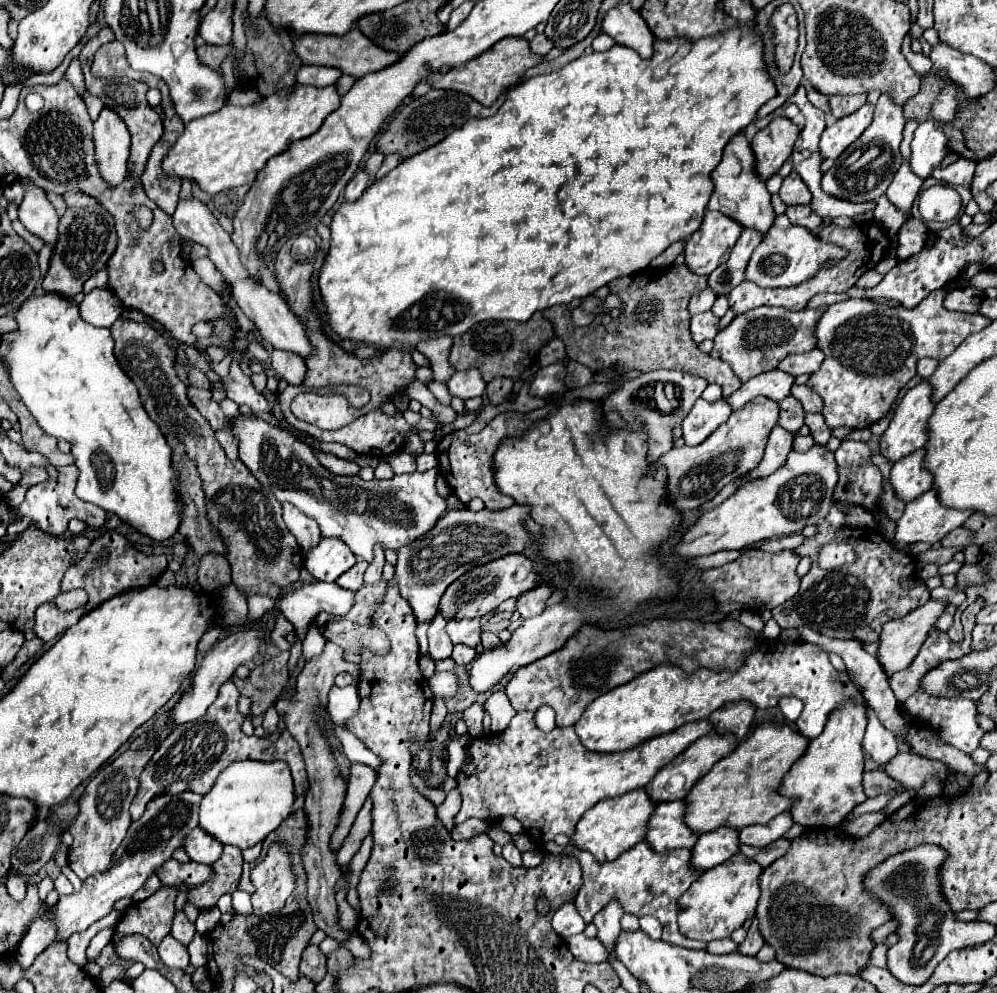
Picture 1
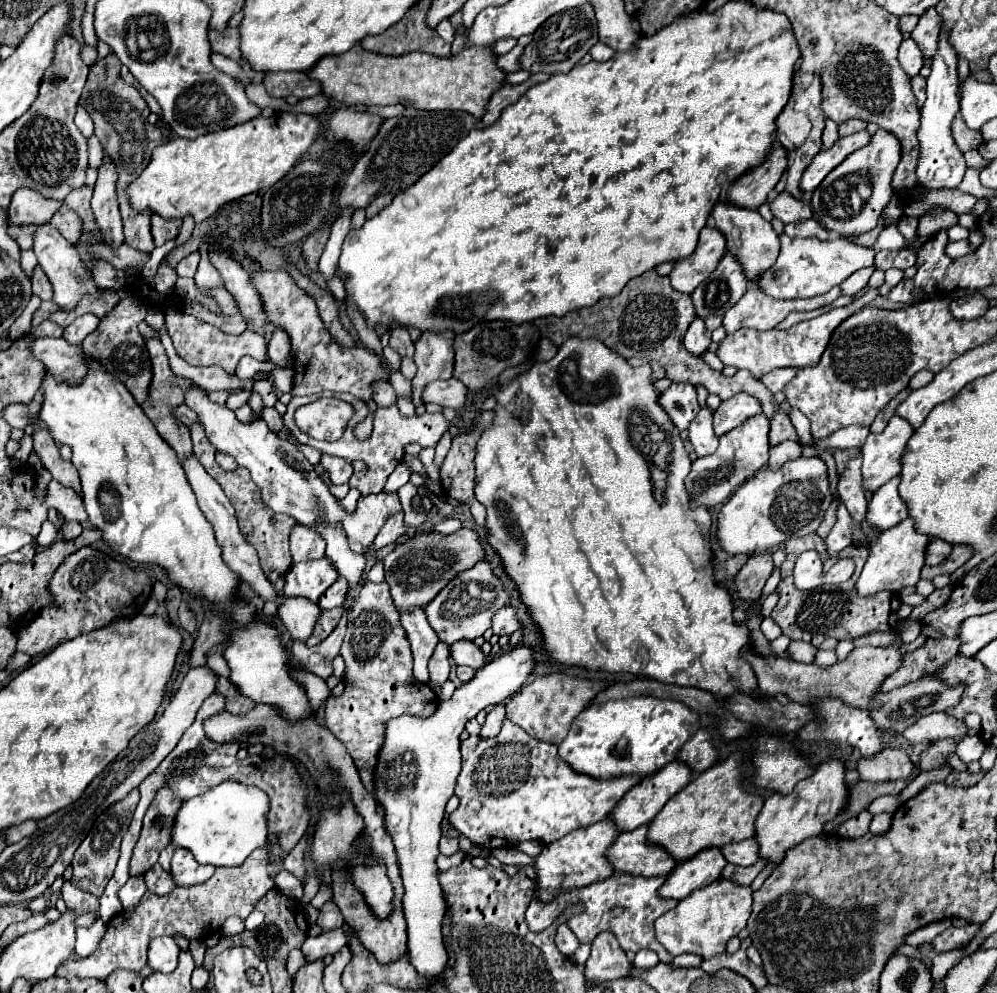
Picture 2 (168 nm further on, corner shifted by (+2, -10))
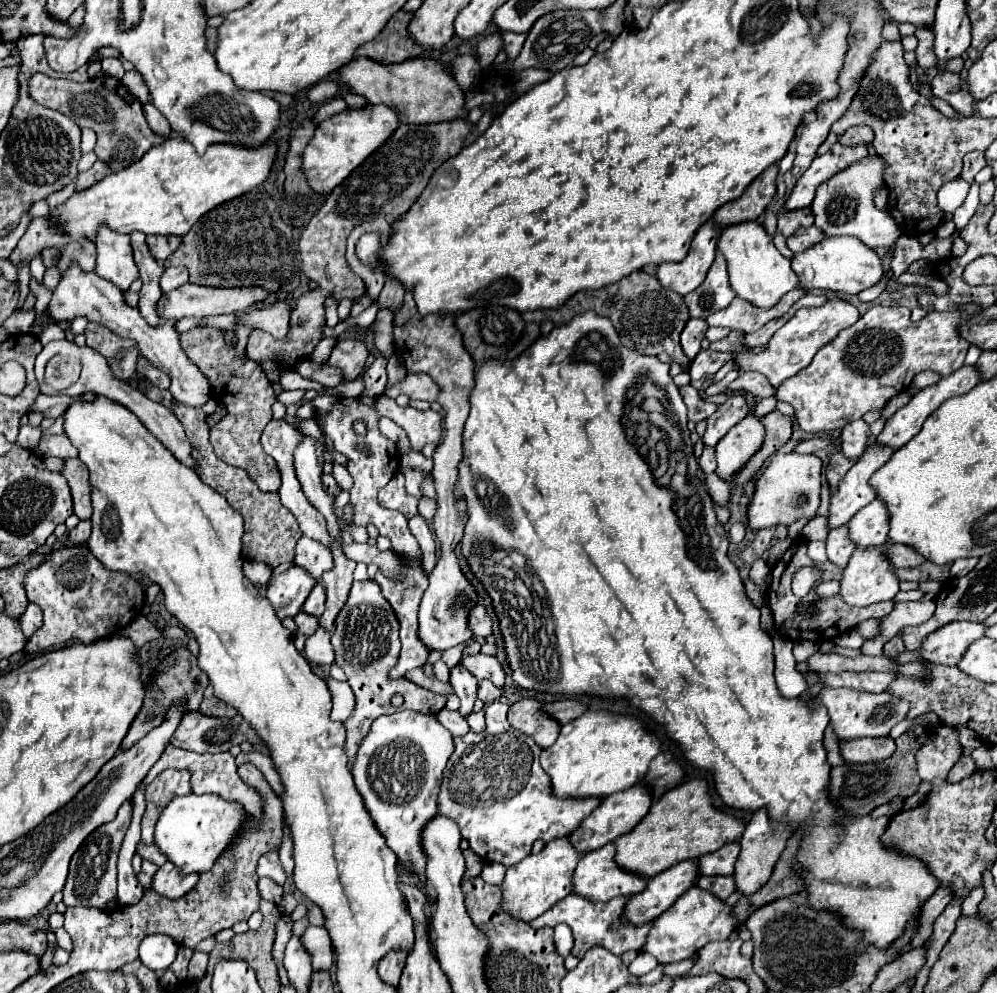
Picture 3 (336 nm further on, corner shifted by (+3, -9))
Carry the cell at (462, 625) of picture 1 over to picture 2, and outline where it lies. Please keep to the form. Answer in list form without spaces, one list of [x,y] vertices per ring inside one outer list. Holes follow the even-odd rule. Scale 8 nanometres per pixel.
[[[461,641],[451,645],[451,655],[457,665],[467,665],[473,669],[481,669],[487,663],[487,655],[483,655],[481,649],[473,645],[473,641]]]

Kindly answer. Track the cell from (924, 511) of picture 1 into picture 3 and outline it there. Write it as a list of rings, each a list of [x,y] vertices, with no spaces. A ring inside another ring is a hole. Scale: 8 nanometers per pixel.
[[[886,540],[880,546],[872,546],[870,550],[858,548],[852,554],[852,558],[844,570],[844,578],[840,582],[840,594],[850,606],[870,606],[870,604],[876,604],[882,600],[892,600],[900,592],[900,580],[896,576],[894,564],[888,560],[888,554],[886,554],[890,546],[892,546],[892,542]]]

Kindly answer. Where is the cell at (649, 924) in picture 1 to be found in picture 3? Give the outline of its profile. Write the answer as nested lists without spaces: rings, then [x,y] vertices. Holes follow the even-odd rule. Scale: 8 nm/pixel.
[[[638,952],[636,960],[628,966],[628,970],[630,970],[632,974],[640,976],[640,974],[646,974],[646,972],[650,972],[652,968],[656,968],[656,964],[658,964],[658,960],[656,960],[652,954],[648,954],[648,952]]]

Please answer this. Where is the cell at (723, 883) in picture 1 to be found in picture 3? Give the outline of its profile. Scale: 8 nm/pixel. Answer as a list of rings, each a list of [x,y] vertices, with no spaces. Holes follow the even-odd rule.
[[[694,886],[688,892],[684,892],[664,914],[660,914],[654,920],[646,946],[644,946],[644,952],[654,954],[660,964],[680,962],[684,958],[690,958],[704,944],[708,944],[712,940],[726,940],[732,934],[732,930],[736,930],[738,922],[732,916],[732,910],[734,908],[728,906],[724,900],[716,898],[714,892]]]

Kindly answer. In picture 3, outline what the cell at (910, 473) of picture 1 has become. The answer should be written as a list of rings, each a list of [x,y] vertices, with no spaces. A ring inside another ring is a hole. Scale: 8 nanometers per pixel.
[[[880,498],[872,500],[850,520],[850,540],[858,544],[858,548],[878,546],[888,538],[890,530],[890,514],[886,502]]]

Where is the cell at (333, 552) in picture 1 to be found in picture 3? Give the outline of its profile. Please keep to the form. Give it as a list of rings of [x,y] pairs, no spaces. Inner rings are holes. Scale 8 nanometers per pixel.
[[[292,566],[270,582],[266,598],[272,602],[278,618],[296,616],[316,582],[318,580],[312,578],[306,570],[302,570],[300,566]]]

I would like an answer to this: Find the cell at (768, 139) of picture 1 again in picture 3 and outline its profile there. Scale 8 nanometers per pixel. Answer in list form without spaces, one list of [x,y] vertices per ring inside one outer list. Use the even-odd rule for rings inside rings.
[[[772,164],[746,188],[746,192],[740,198],[726,202],[714,212],[716,222],[724,228],[728,224],[756,220],[776,194],[776,176],[778,176],[778,164]]]

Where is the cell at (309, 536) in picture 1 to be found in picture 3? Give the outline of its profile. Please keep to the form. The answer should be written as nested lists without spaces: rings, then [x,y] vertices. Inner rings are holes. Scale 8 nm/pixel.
[[[302,536],[298,540],[294,552],[296,552],[294,554],[294,564],[308,570],[314,578],[320,578],[322,572],[330,570],[330,566],[332,566],[332,554],[330,554],[328,546],[324,546],[318,540]]]

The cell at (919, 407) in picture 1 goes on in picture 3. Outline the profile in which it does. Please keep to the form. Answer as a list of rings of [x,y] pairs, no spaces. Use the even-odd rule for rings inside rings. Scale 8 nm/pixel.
[[[872,442],[866,448],[866,454],[852,466],[852,470],[840,482],[838,492],[830,498],[830,514],[828,526],[838,528],[846,524],[860,508],[870,504],[876,498],[876,490],[870,484],[872,474],[886,464],[886,460],[894,454],[894,448],[884,446],[880,442]]]

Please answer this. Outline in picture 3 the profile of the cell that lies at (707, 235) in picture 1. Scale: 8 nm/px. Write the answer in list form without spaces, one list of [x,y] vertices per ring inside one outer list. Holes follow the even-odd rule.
[[[710,224],[700,226],[692,240],[688,256],[682,262],[664,262],[658,266],[656,278],[660,280],[660,284],[682,296],[692,292],[698,284],[704,282],[706,272],[714,262],[716,242],[718,230],[714,230]]]

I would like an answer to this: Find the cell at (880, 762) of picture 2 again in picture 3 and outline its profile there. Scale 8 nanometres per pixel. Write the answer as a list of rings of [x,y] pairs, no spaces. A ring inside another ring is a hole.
[[[888,736],[858,738],[854,742],[840,742],[840,752],[848,764],[870,764],[890,758],[896,752],[896,744]]]

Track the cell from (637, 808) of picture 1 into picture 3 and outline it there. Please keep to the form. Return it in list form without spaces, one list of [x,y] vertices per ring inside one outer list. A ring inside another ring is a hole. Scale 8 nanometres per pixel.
[[[568,836],[550,840],[540,854],[530,854],[522,862],[510,866],[506,870],[504,882],[502,882],[502,894],[504,894],[504,910],[512,916],[524,918],[526,922],[538,918],[546,910],[550,910],[554,904],[558,904],[562,898],[566,898],[574,890],[574,870],[584,854],[580,854]]]

